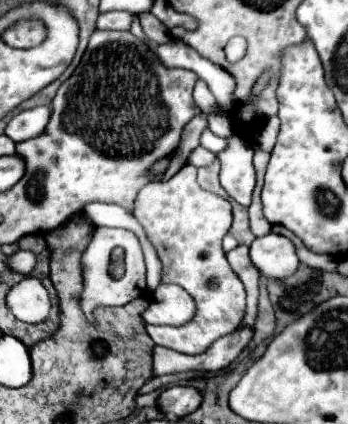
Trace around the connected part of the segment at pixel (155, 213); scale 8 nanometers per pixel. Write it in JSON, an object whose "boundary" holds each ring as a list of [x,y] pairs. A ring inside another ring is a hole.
{"boundary":[[[184,165],[172,179],[154,181],[140,189],[136,203],[134,203],[134,217],[140,221],[150,243],[158,251],[158,257],[162,261],[162,283],[184,285],[184,289],[194,295],[194,301],[198,307],[196,317],[182,327],[148,325],[146,329],[148,329],[148,335],[152,337],[152,341],[156,345],[176,349],[180,353],[196,355],[196,353],[204,353],[218,337],[230,335],[232,331],[240,329],[242,319],[246,315],[246,291],[244,291],[244,285],[240,283],[238,275],[230,269],[230,265],[226,261],[226,253],[222,249],[222,239],[232,225],[230,201],[226,201],[210,191],[200,189],[200,185],[196,183],[196,167]]]}

